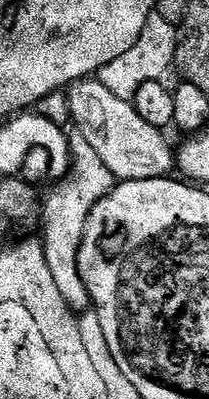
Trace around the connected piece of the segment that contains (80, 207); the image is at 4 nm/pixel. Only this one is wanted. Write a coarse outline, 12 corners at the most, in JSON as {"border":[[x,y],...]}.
{"border":[[70,131],[69,175],[44,197],[47,266],[72,312],[91,308],[79,246],[115,177]]}

